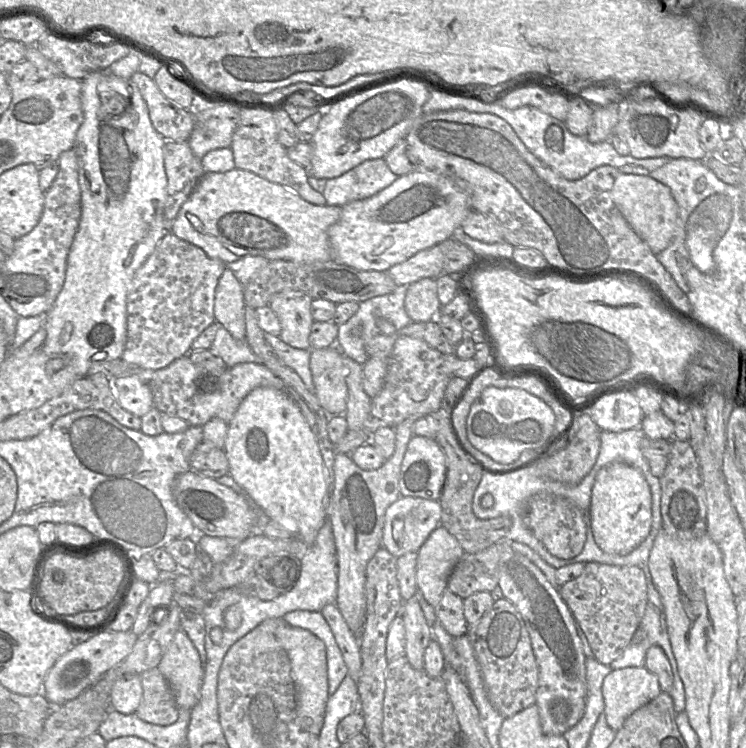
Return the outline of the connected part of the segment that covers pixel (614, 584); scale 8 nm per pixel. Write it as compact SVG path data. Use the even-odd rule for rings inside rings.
M589 562L580 576L560 586L558 591L586 635L594 658L610 666L631 644L646 610L647 584L643 570L638 566Z

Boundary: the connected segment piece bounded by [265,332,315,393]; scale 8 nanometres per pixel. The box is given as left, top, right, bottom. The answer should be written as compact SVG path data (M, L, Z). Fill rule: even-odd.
M265 332L265 338L282 361L301 377L311 392L315 393L314 380L310 368L311 350L292 347L285 343L280 336L267 332Z

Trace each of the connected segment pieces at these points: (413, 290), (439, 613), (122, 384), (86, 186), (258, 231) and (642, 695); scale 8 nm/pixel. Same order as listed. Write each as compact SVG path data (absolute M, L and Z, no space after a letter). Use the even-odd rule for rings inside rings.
M423 278L408 285L405 309L413 322L429 322L440 315L441 308L435 279Z
M448 587L434 609L437 620L452 637L467 635L468 624L463 614L463 599Z
M137 375L118 377L113 387L121 407L134 415L142 417L154 407L151 389Z
M96 71L90 73L81 81L81 101L84 119L77 131L74 147L72 148L78 162L78 178L81 190L81 217L68 253L63 287L51 309L44 315L43 326L47 332L47 336L41 349L51 358L75 358L77 360L77 366L80 366L80 374L86 375L100 371L107 373L105 363L122 357L127 342L127 301L133 278L137 270L146 262L167 233L167 225L164 220L164 208L167 198L164 146L167 140L153 126L147 104L139 89L130 79L120 78L109 73L109 71Z
M238 168L227 172L207 172L200 179L189 198L181 206L170 231L182 240L200 247L214 259L224 263L244 256L262 256L269 261L327 262L332 260L328 231L341 216L342 207L317 206L303 200L286 187Z
M646 667L612 670L602 685L607 724L618 731L636 710L662 692L658 678Z

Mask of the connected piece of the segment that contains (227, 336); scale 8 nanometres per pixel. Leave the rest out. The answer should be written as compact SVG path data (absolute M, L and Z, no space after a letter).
M219 322L216 337L209 348L209 351L223 359L227 367L232 367L239 363L259 362L246 341L235 339L230 332Z

